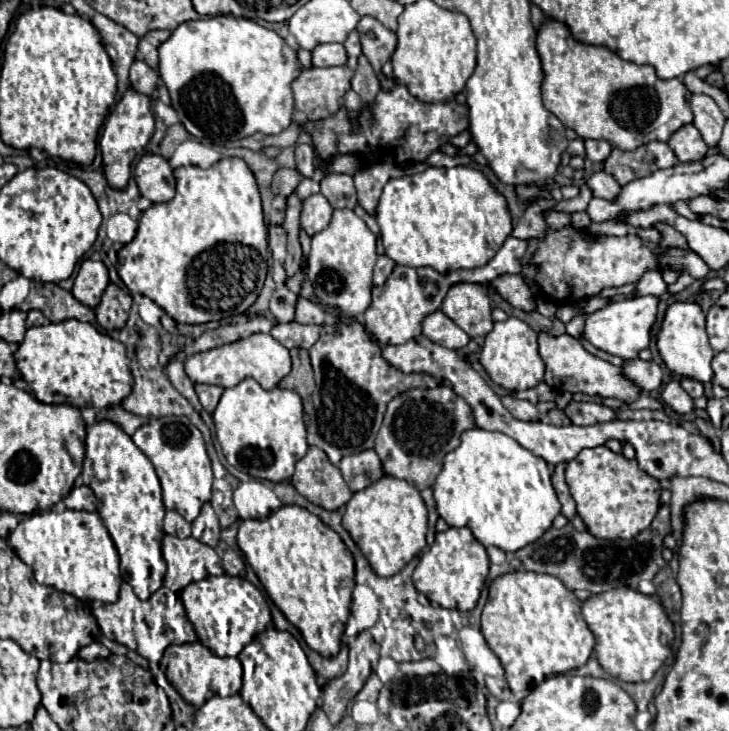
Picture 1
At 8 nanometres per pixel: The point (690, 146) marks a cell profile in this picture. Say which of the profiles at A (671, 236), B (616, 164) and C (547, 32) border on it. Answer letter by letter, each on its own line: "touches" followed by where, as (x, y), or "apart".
A: apart
B: touches (673, 151)
C: touches (678, 129)

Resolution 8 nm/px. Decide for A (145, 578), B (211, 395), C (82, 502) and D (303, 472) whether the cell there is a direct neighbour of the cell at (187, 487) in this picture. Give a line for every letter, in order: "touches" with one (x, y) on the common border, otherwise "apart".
A: touches (152, 467)
B: apart
C: apart
D: apart

